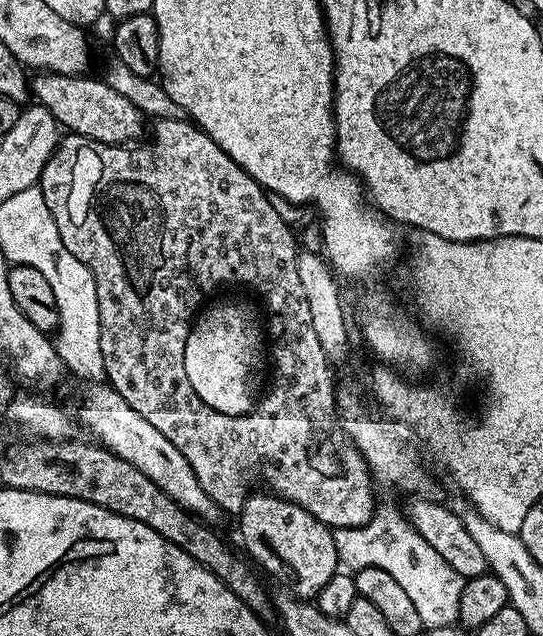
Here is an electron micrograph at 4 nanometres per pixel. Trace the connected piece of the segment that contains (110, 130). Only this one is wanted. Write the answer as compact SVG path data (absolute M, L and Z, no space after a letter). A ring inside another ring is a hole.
M37 72L30 81L30 93L41 105L54 115L56 121L69 134L87 137L89 141L99 141L101 145L128 145L145 136L146 118L130 99L125 99L108 85L93 75L67 77L57 73ZM68 128L68 129L67 129ZM144 133L144 135L143 135ZM141 136L141 137L140 137Z

